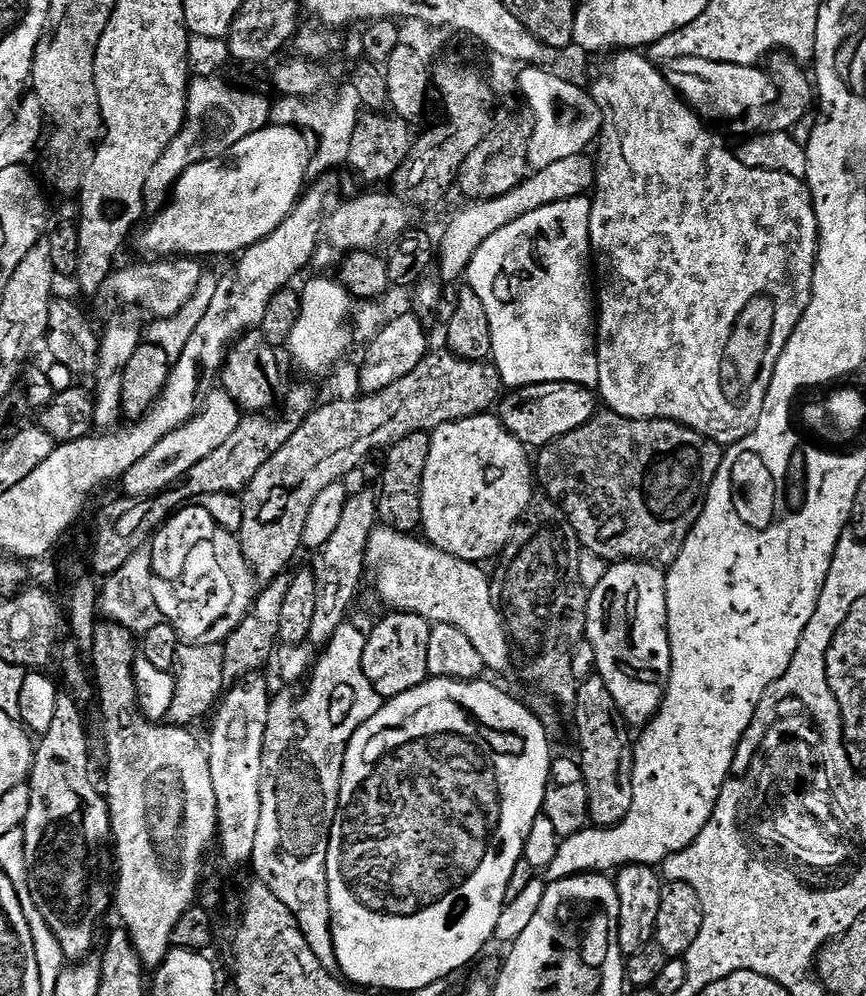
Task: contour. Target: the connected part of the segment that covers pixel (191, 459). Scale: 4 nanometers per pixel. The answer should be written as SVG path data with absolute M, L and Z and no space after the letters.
M212 391L205 400L204 407L193 420L186 422L178 430L166 434L166 438L162 438L162 442L158 442L158 446L154 446L154 450L146 454L146 458L130 466L130 470L122 478L123 495L128 498L143 498L173 487L188 475L191 468L198 466L202 458L214 454L214 450L218 450L218 446L222 446L222 442L226 442L226 438L230 438L234 430L238 430L238 422L241 419L242 409L229 398L227 392Z

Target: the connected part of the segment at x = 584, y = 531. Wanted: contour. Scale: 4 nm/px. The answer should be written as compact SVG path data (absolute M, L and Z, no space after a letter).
M600 410L597 411L590 422L578 426L578 430L574 430L539 449L537 456L540 457L535 457L534 460L534 476L539 487L541 484L544 487L541 489L566 514L570 526L574 526L583 551L598 554L609 562L639 560L657 566L670 566L678 558L690 530L696 525L702 510L706 506L708 491L718 474L724 454L725 449L721 445L712 440L707 440L702 433L695 432L693 428L687 428L685 424L673 424L671 420L627 420L626 417L619 416L617 412Z

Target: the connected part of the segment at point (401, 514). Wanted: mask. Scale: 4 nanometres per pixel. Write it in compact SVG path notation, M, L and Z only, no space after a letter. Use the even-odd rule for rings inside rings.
M415 432L387 449L384 474L378 481L378 520L383 527L405 534L415 533L421 527L422 478L426 474L426 458L430 458L431 441L429 433Z

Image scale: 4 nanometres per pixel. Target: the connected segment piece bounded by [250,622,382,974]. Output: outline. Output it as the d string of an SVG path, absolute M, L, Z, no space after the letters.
M345 622L339 628L330 646L321 651L325 652L321 656L319 654L311 669L308 689L300 700L300 721L293 720L296 706L292 701L276 697L269 701L266 734L263 736L262 811L258 833L254 838L254 854L250 861L250 868L256 871L255 879L265 884L278 898L282 898L282 902L286 902L294 918L298 918L298 926L310 950L314 950L314 958L318 958L327 972L333 974L339 973L340 967L332 942L332 915L326 874L328 839L332 837L332 823L340 801L340 784L348 743L352 741L352 735L366 722L370 722L370 718L374 718L374 714L378 714L382 706L381 696L374 690L374 686L370 686L362 670L366 640L365 631L358 630L352 622Z

